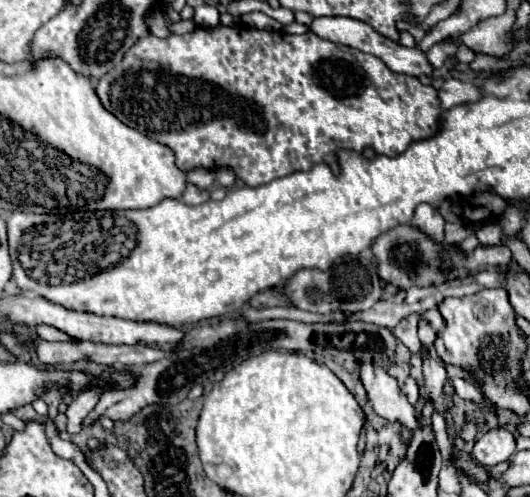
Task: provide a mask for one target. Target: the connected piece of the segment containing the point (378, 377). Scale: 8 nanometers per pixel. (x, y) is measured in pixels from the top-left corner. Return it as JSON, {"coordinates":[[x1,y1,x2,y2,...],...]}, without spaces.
{"coordinates":[[358,362,356,372,378,416,392,422,400,422,410,430,420,426,420,420,414,416,414,406,406,400,404,392,398,388,396,378,368,362]]}

